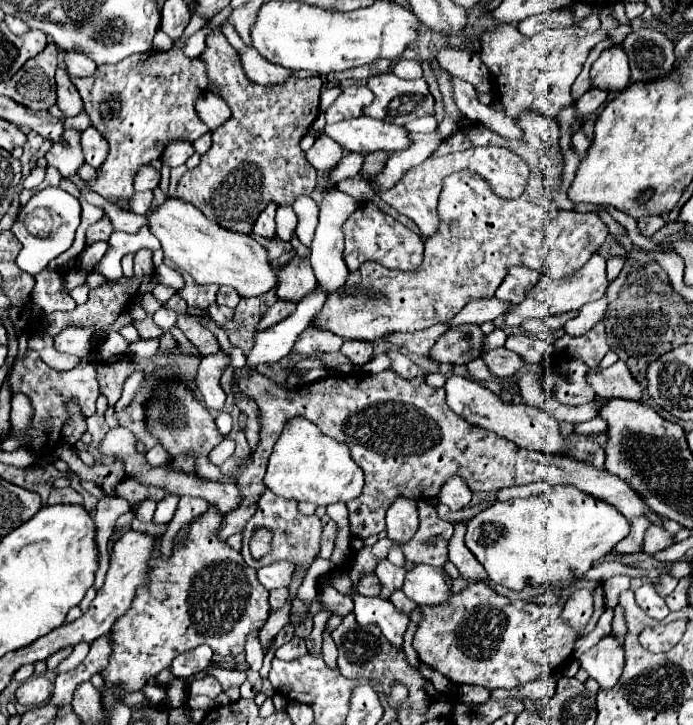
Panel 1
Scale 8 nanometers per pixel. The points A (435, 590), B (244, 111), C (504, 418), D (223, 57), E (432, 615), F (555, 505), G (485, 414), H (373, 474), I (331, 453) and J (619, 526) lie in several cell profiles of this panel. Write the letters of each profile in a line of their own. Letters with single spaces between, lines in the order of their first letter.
A
B D
C G
E
F J
H
I

